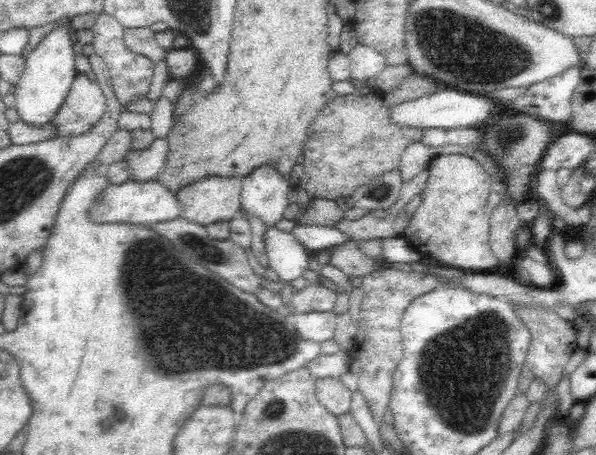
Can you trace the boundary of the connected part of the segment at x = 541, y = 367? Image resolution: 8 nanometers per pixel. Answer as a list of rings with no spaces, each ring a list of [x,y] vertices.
[[[523,307],[514,309],[521,322],[531,331],[531,342],[525,365],[536,378],[541,378],[545,382],[546,390],[553,388],[560,381],[565,364],[578,348],[575,341],[576,329],[570,322],[559,317],[553,309],[523,309]]]

